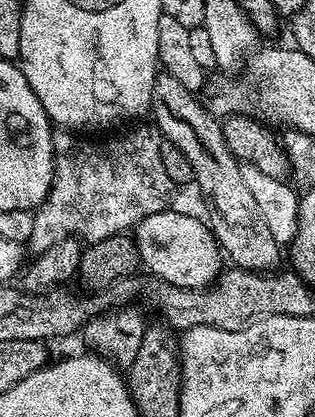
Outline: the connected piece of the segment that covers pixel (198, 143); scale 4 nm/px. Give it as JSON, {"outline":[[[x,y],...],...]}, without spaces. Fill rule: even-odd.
{"outline":[[[161,70],[152,90],[150,115],[151,118],[156,118],[154,126],[167,142],[174,143],[178,149],[182,149],[182,153],[186,153],[186,161],[190,161],[192,166],[195,186],[200,186],[201,193],[208,198],[208,203],[212,206],[212,215],[216,220],[211,220],[210,226],[216,236],[216,242],[220,244],[221,252],[227,258],[229,255],[233,259],[231,262],[244,271],[271,273],[281,266],[282,245],[274,241],[270,228],[266,226],[266,220],[262,218],[246,180],[242,178],[242,169],[237,158],[229,151],[216,127],[207,127],[200,119],[191,123],[168,104],[188,103],[191,99],[194,99],[193,92],[188,91],[168,71]]]}

